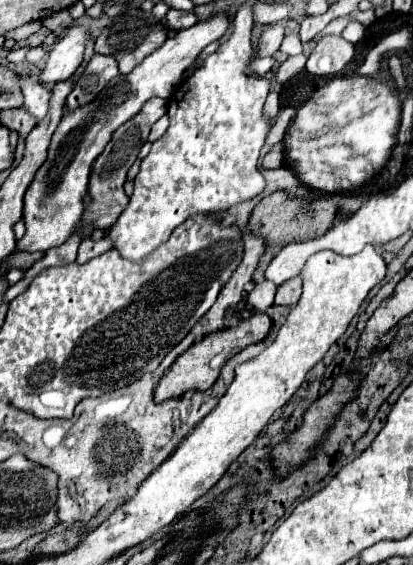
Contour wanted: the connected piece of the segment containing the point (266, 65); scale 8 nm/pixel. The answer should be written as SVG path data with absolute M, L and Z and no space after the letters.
M256 57L256 59L252 59L250 61L250 65L248 65L248 69L252 71L252 73L256 73L256 75L266 75L270 69L272 69L272 65L274 65L274 57L266 57L266 59L260 59L260 57Z

